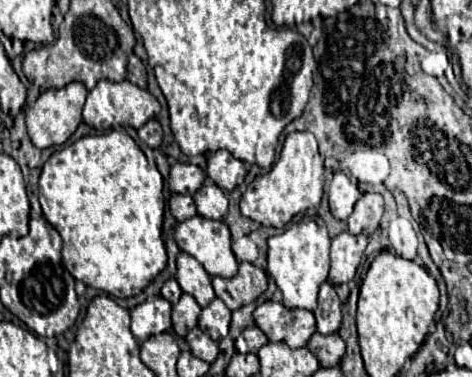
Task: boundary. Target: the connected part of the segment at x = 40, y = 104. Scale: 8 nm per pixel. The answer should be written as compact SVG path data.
M73 81L61 89L49 89L49 91L41 93L39 99L35 101L35 105L27 109L27 119L25 119L33 145L37 149L45 149L45 147L65 143L75 133L77 125L81 123L81 109L83 109L85 97L87 97L87 89L83 83L77 83L77 81Z

